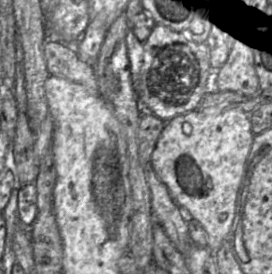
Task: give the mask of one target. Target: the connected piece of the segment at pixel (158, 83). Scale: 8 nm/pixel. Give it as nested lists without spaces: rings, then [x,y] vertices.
[[[156,24],[143,42],[143,47],[143,66],[137,90],[145,107],[165,122],[196,110],[206,93],[206,84],[213,72],[207,44],[193,42],[182,33]]]

